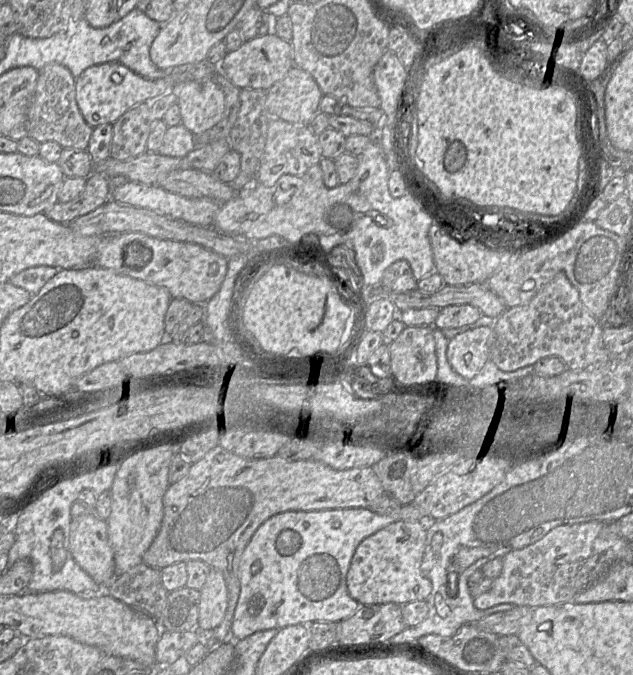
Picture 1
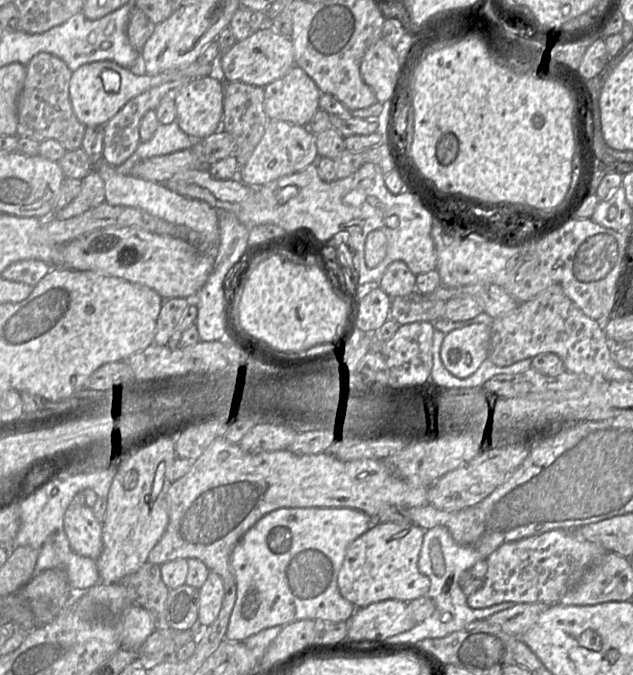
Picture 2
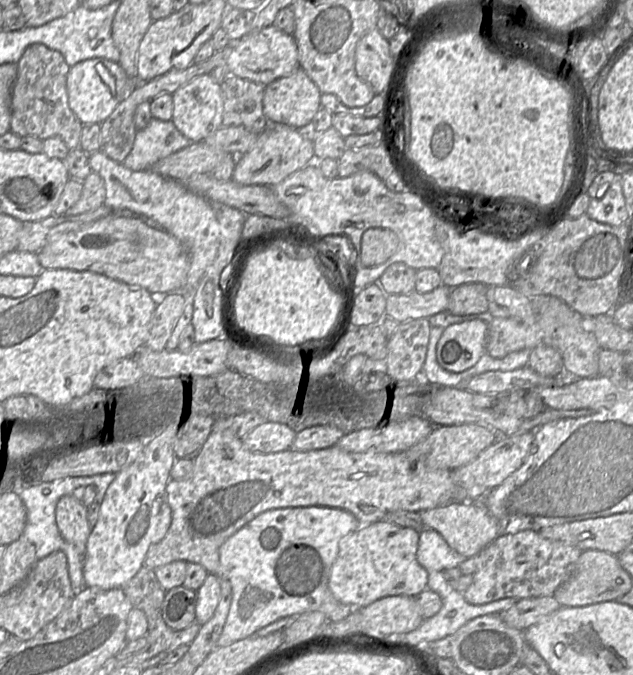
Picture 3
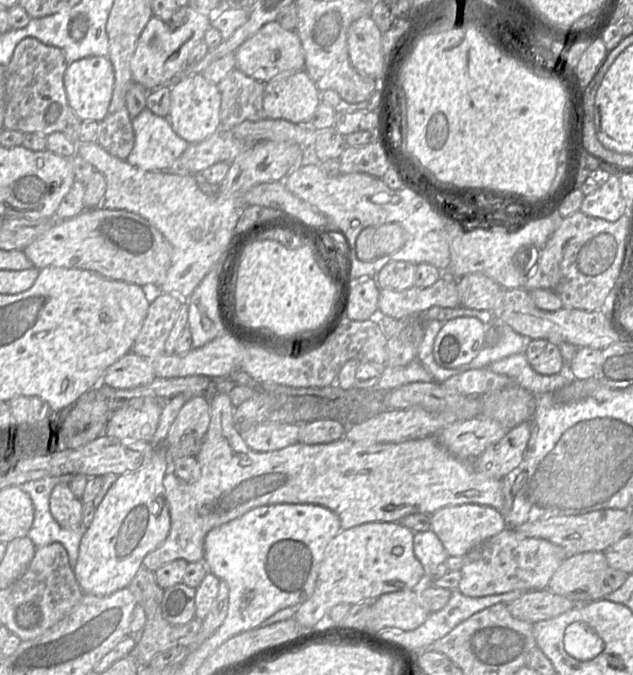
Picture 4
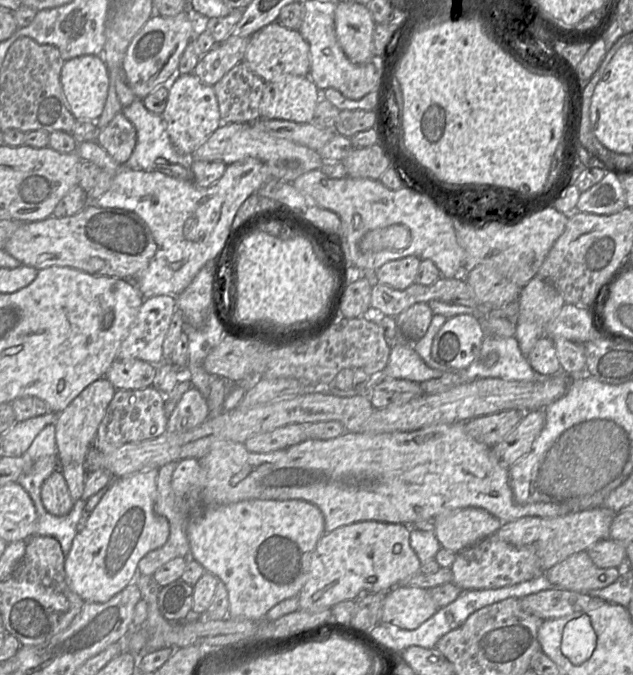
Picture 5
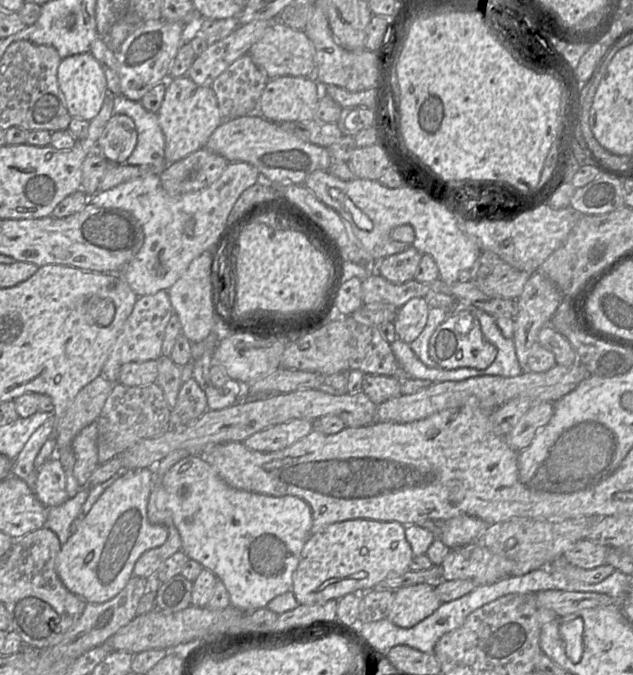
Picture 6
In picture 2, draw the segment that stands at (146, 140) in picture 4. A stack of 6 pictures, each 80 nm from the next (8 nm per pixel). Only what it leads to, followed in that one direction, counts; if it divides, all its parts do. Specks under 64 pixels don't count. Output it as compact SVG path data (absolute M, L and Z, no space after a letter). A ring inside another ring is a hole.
M176 121L170 124L160 123L152 138L147 142L141 142L124 163L115 167L116 171L122 175L131 175L133 167L138 162L155 156L191 149L194 143L195 140L182 131Z

